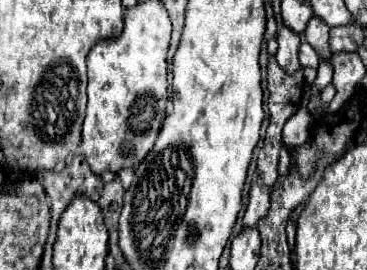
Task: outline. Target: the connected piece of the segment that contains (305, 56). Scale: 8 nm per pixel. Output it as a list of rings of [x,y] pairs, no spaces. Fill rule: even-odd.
[[[303,40],[301,46],[299,46],[299,62],[301,62],[301,66],[311,66],[311,68],[317,68],[317,66],[319,66],[319,56],[317,56],[317,52],[315,52],[313,46],[307,44],[305,40]]]

